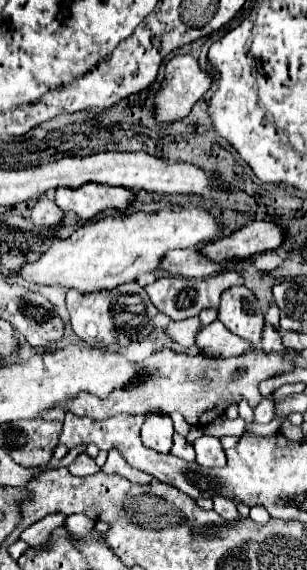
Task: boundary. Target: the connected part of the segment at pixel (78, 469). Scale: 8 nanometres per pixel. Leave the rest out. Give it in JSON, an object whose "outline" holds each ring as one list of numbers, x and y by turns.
{"outline":[[85,452,79,454,79,456,69,464,69,472,71,472,73,476,89,476,89,474,95,474,95,472,99,472,99,470,101,470,101,468,95,464,95,460,89,458]]}

